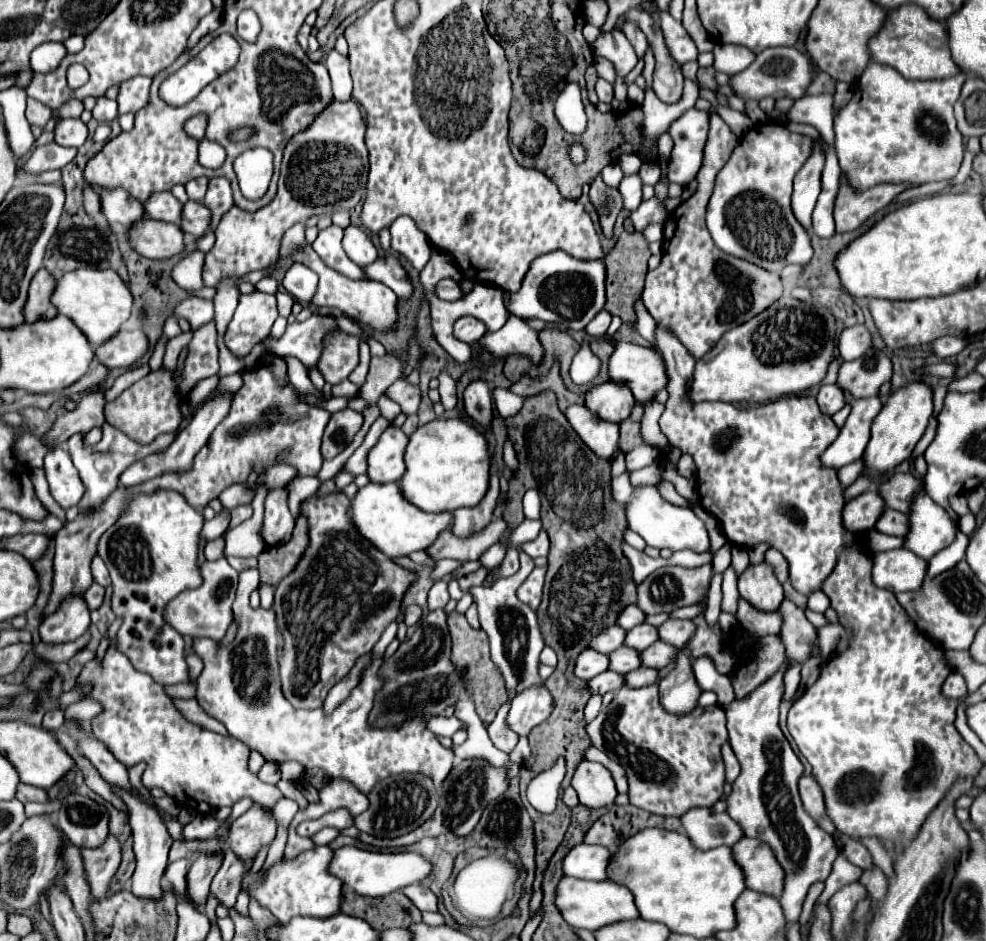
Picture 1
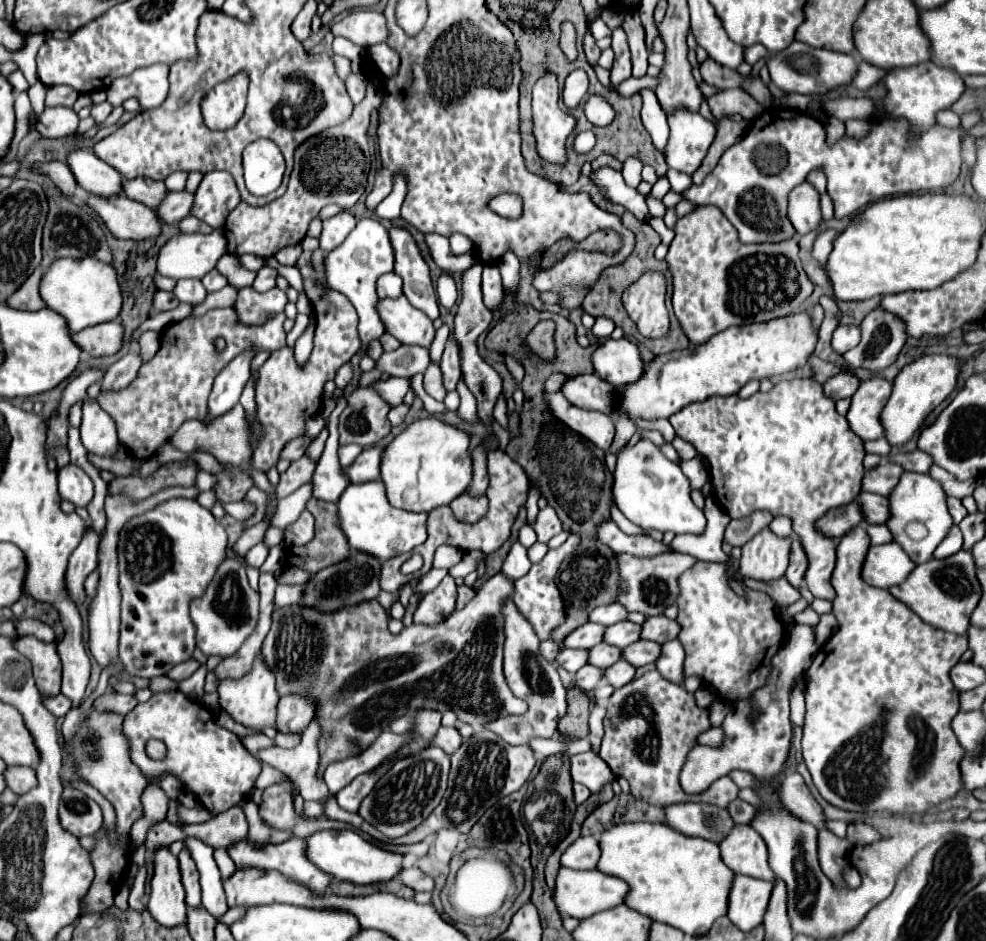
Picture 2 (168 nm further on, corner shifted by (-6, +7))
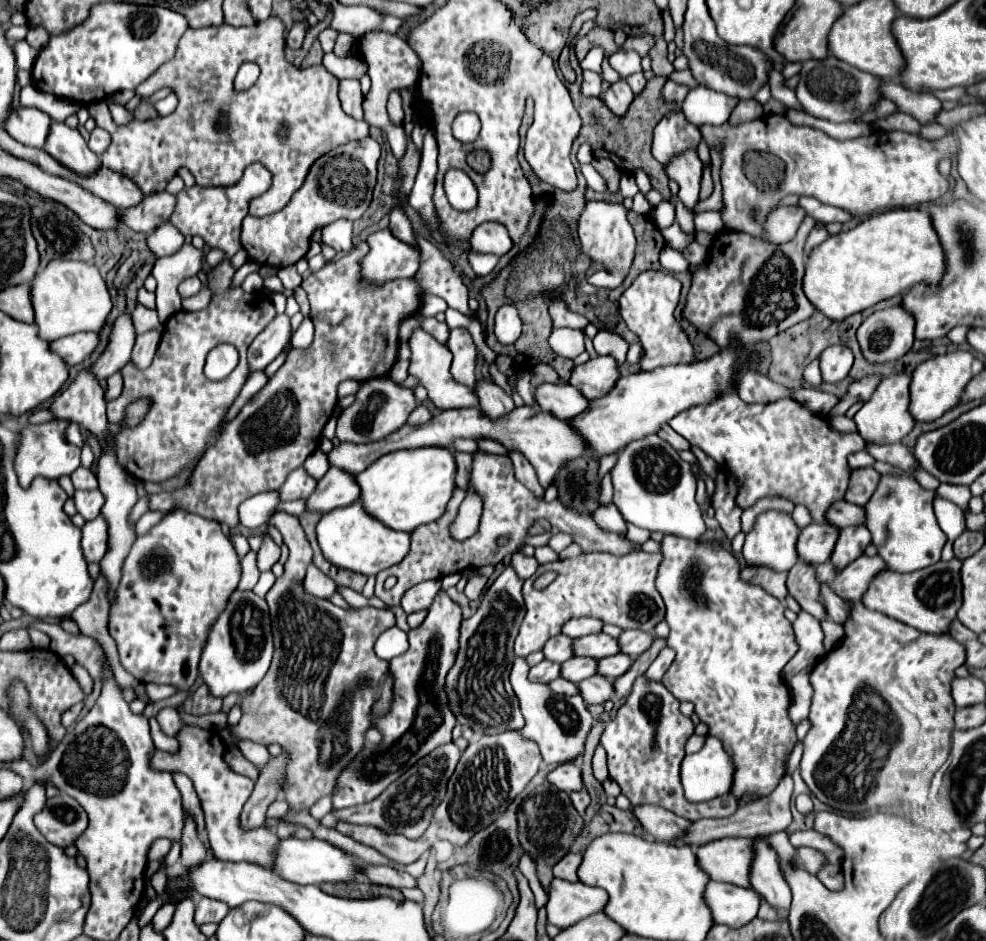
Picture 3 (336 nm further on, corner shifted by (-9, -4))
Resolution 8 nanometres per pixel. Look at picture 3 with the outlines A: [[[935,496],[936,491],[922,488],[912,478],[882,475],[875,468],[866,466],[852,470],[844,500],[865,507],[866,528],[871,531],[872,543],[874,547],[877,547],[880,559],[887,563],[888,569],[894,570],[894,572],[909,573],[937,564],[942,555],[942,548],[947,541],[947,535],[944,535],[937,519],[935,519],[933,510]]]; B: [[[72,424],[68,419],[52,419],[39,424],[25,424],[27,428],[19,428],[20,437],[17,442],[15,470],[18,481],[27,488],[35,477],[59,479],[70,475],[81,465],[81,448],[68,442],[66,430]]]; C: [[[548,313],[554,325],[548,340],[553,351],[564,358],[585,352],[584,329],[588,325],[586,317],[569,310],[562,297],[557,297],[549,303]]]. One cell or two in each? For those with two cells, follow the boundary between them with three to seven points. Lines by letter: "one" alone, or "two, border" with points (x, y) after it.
A: two, border (881, 474), (874, 491), (864, 506)
B: one
C: two, border (554, 329), (565, 326), (578, 328), (583, 331)

